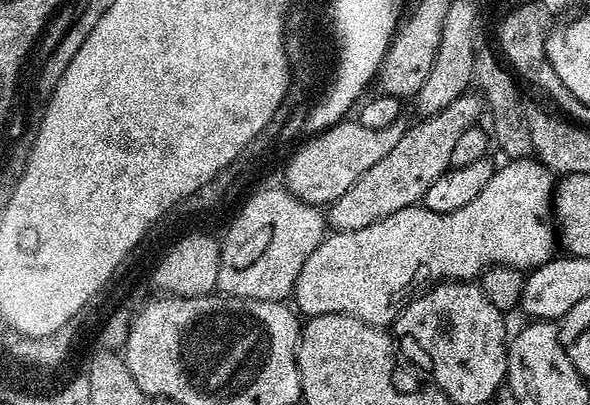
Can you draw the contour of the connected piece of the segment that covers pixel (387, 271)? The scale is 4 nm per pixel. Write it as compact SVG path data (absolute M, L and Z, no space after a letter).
M532 157L509 160L504 164L506 166L498 165L494 169L491 180L487 180L487 185L483 187L483 192L479 192L479 196L475 196L475 200L471 200L471 204L467 204L463 208L455 208L455 212L431 212L425 209L424 205L418 204L403 208L375 224L367 224L367 228L359 228L359 232L330 233L321 241L319 248L315 248L315 252L311 252L311 256L307 256L307 264L303 264L303 272L299 272L291 295L292 301L297 301L298 307L296 306L296 309L302 315L305 313L305 316L314 314L346 314L347 316L355 316L359 320L363 320L369 326L385 328L390 325L394 315L410 301L411 294L408 294L408 290L417 292L430 284L440 284L446 280L473 280L491 266L514 266L519 271L528 272L549 261L555 254L553 245L556 247L559 242L558 235L555 233L555 219L553 217L555 175L542 162L538 162Z

